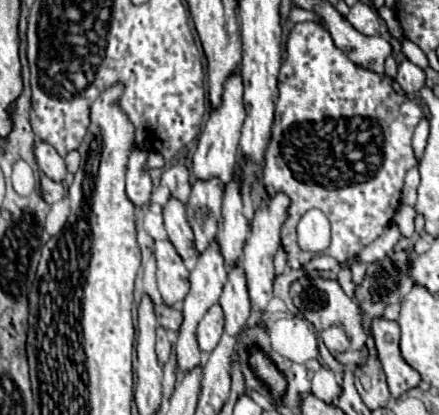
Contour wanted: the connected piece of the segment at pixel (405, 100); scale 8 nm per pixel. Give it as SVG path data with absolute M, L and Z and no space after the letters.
M307 21L307 23L297 23L291 33L289 33L289 39L287 39L287 57L281 65L281 73L279 73L279 99L277 99L277 125L273 125L273 135L271 135L271 143L267 147L267 155L265 155L265 169L263 169L263 187L265 187L265 195L267 199L275 197L277 193L285 193L289 199L291 199L291 205L287 209L287 219L281 227L281 247L285 249L287 253L287 265L292 269L298 269L307 263L315 253L307 253L307 251L301 251L299 245L297 245L297 233L295 233L295 227L297 227L297 221L309 211L309 209L321 209L327 217L329 217L329 223L331 223L331 233L333 233L333 239L331 239L331 247L327 247L323 253L325 255L331 255L335 257L339 263L343 259L349 259L351 255L359 253L363 247L367 247L369 243L373 243L383 231L385 227L391 223L397 207L399 207L399 197L401 197L401 189L403 189L403 181L405 181L405 173L417 163L415 155L413 155L413 147L411 147L411 137L413 137L413 129L417 127L419 119L423 117L423 111L421 107L411 101L409 97L405 95L397 95L393 91L393 87L389 85L389 79L385 75L377 75L369 69L363 69L355 63L351 63L347 59L347 55L343 55L343 51L339 51L333 43L333 39L327 35L327 31L323 31L323 27L319 27L319 23L315 21Z

